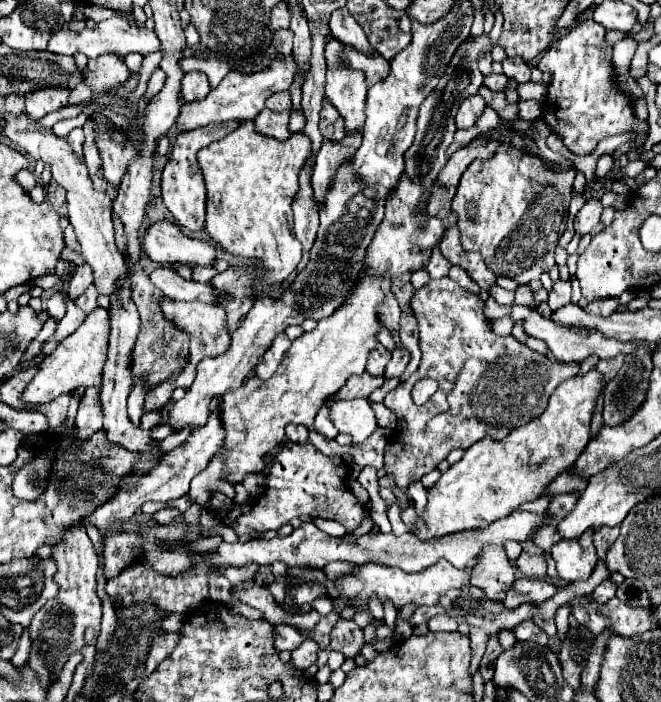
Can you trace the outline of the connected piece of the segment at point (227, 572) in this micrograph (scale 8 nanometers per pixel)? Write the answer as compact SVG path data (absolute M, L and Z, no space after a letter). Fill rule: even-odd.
M246 564L244 567L228 566L220 568L218 574L228 578L230 584L236 586L236 584L240 584L242 580L250 580L250 578L254 578L254 576L256 576L256 570L258 570L256 564Z

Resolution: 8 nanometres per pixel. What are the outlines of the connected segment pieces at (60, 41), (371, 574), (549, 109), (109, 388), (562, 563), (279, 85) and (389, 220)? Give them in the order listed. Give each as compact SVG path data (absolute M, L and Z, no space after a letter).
M114 16L108 20L98 22L94 28L86 28L84 32L72 32L72 30L58 30L50 42L48 42L48 50L56 52L56 54L68 54L72 56L74 52L84 52L88 58L98 58L102 54L116 54L120 58L124 58L130 52L138 52L142 56L150 54L150 52L158 52L160 50L160 42L154 30L148 30L144 26L130 26L126 22L126 18L122 16Z
M446 560L436 562L434 566L422 570L422 572L414 572L414 574L406 574L400 568L388 568L388 566L380 566L380 564L366 564L360 570L356 570L352 576L340 578L334 584L340 590L340 596L350 598L350 600L360 600L360 602L368 602L368 598L376 592L380 596L380 600L384 602L386 598L390 598L396 608L402 608L404 604L426 604L426 606L434 606L440 598L440 594L448 592L448 590L461 588L469 583L470 573L466 570L458 570L454 566L450 566Z
M580 20L566 36L556 38L550 48L540 56L538 68L542 72L548 72L550 84L548 94L542 102L542 120L550 126L554 134L558 134L564 142L564 146L574 154L590 154L596 144L612 134L620 132L632 132L634 130L634 108L632 98L620 88L620 84L614 80L616 68L612 64L612 46L606 42L606 28L600 24L594 24L594 20Z
M128 270L128 278L122 282L122 288L118 288L120 298L118 300L110 300L110 354L104 366L104 376L102 376L102 410L104 410L104 430L108 432L108 440L112 444L120 444L128 450L134 452L154 452L158 450L158 442L150 436L152 430L144 430L140 426L134 426L134 422L130 420L128 412L126 412L126 398L130 394L132 388L132 378L134 372L130 372L130 356L134 352L134 344L138 338L138 328L140 328L140 316L138 316L138 308L134 304L134 300L130 298L130 270Z
M584 532L578 540L562 540L552 546L552 558L556 560L558 576L564 582L576 582L576 580L588 580L592 574L598 556L596 548L592 544L594 532Z
M282 56L280 60L272 60L272 64L260 72L254 74L240 74L240 72L230 72L218 88L214 88L204 100L200 102L190 102L182 106L180 116L178 116L178 128L180 130L194 130L200 126L206 126L210 122L228 122L228 120L254 120L258 112L264 108L264 102L270 94L288 90L294 74L298 72L298 66L294 64L292 56Z
M404 172L396 188L386 196L384 218L376 228L370 246L366 248L362 280L354 284L350 300L346 300L346 304L334 312L334 316L320 320L312 332L304 332L300 338L296 338L286 352L284 362L278 366L270 380L258 380L258 376L252 376L244 382L242 388L220 396L222 422L226 428L226 438L220 450L226 450L226 478L230 484L242 482L244 474L248 472L264 470L266 456L280 448L284 442L284 428L290 422L308 426L312 444L326 456L344 456L344 446L338 442L328 442L314 430L314 416L320 406L324 406L328 396L344 386L348 376L364 372L368 354L380 344L376 338L382 330L378 306L386 302L382 280L386 276L392 280L400 274L426 268L426 262L432 256L432 248L442 240L444 224L438 218L426 216L426 206L422 202L424 192L426 188L414 184L414 180L410 182L410 176Z

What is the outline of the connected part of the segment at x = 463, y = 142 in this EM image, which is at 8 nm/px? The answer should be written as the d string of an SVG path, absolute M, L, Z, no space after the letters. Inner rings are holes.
M476 126L474 128L458 129L456 130L456 134L454 134L454 142L448 148L448 154L454 154L458 148L468 146L474 138L482 138L482 136L488 136L488 134L490 134L490 131L480 132Z

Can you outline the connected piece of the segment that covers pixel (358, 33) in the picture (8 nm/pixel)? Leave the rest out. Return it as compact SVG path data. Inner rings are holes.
M338 8L338 10L332 12L330 28L332 28L332 36L342 40L346 46L362 52L364 56L376 54L374 46L366 40L366 34L362 32L362 26L356 24L356 20L350 16L348 8Z

